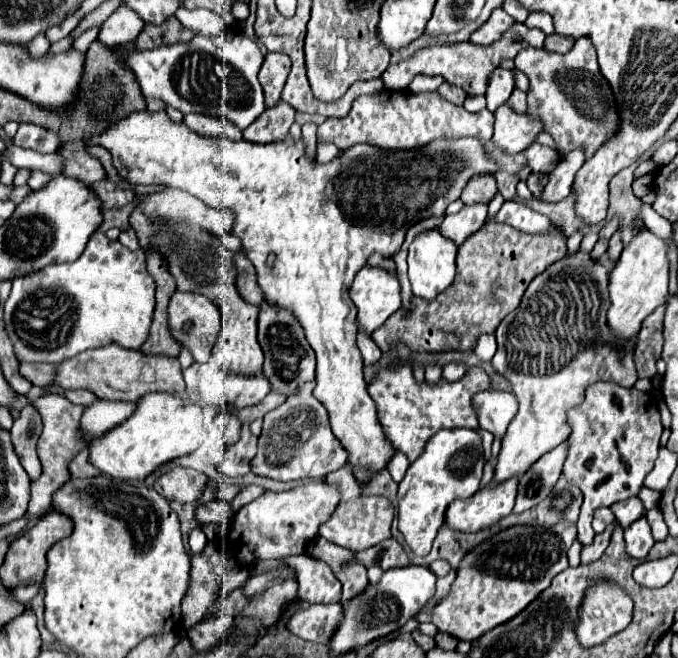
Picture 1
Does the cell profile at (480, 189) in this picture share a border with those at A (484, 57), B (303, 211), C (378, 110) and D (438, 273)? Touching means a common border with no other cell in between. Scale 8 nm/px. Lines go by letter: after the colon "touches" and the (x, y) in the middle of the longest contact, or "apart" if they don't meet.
A: apart
B: touches (471, 179)
C: apart
D: apart

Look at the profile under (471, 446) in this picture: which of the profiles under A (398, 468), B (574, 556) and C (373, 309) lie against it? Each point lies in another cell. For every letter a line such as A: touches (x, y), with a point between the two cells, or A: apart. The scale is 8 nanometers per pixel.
A: touches (404, 473)
B: apart
C: apart

